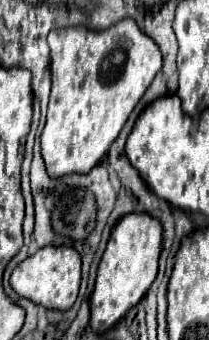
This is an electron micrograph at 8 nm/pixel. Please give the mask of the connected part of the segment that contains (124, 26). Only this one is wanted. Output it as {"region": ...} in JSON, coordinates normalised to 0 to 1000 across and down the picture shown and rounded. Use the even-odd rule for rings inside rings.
{"region":[[[627,53],[560,65],[512,88],[426,88],[407,76],[263,82],[234,94],[225,124],[244,141],[254,253],[234,282],[225,359],[196,394],[196,453],[244,524],[292,524],[349,506],[407,512],[512,459],[522,429],[550,418],[617,335],[761,212],[770,153],[751,129],[703,100],[684,100]]]}

